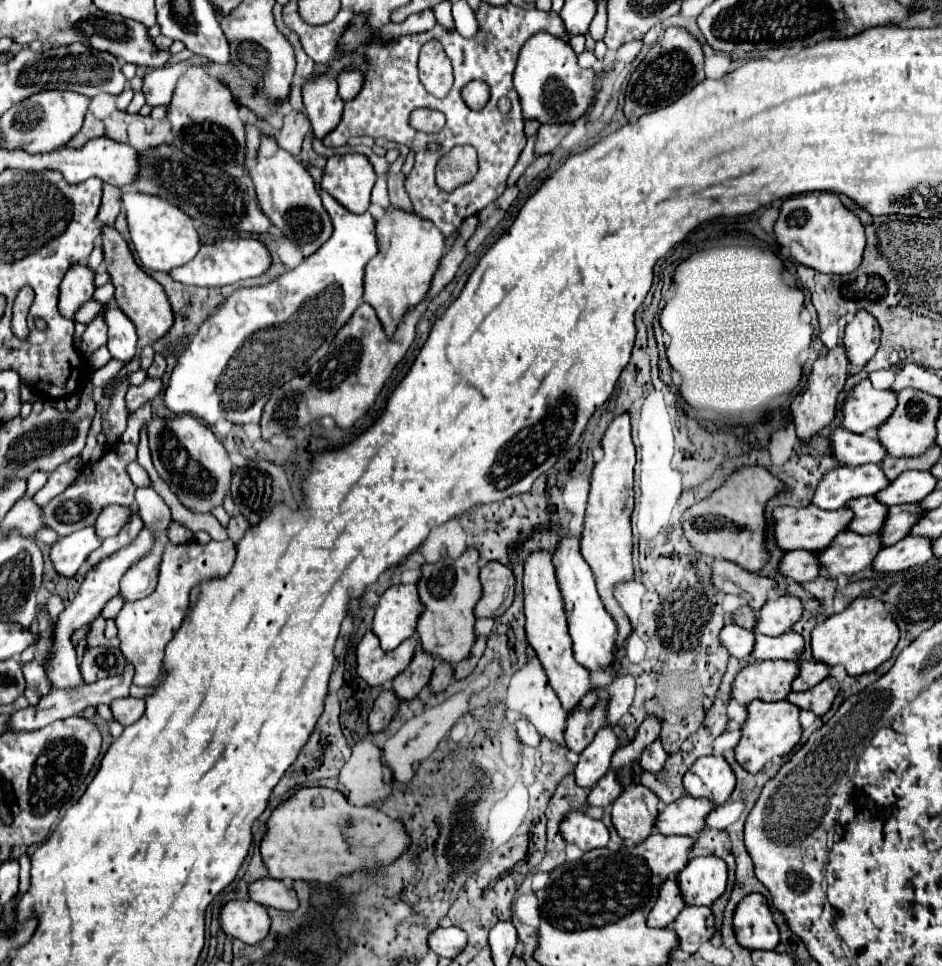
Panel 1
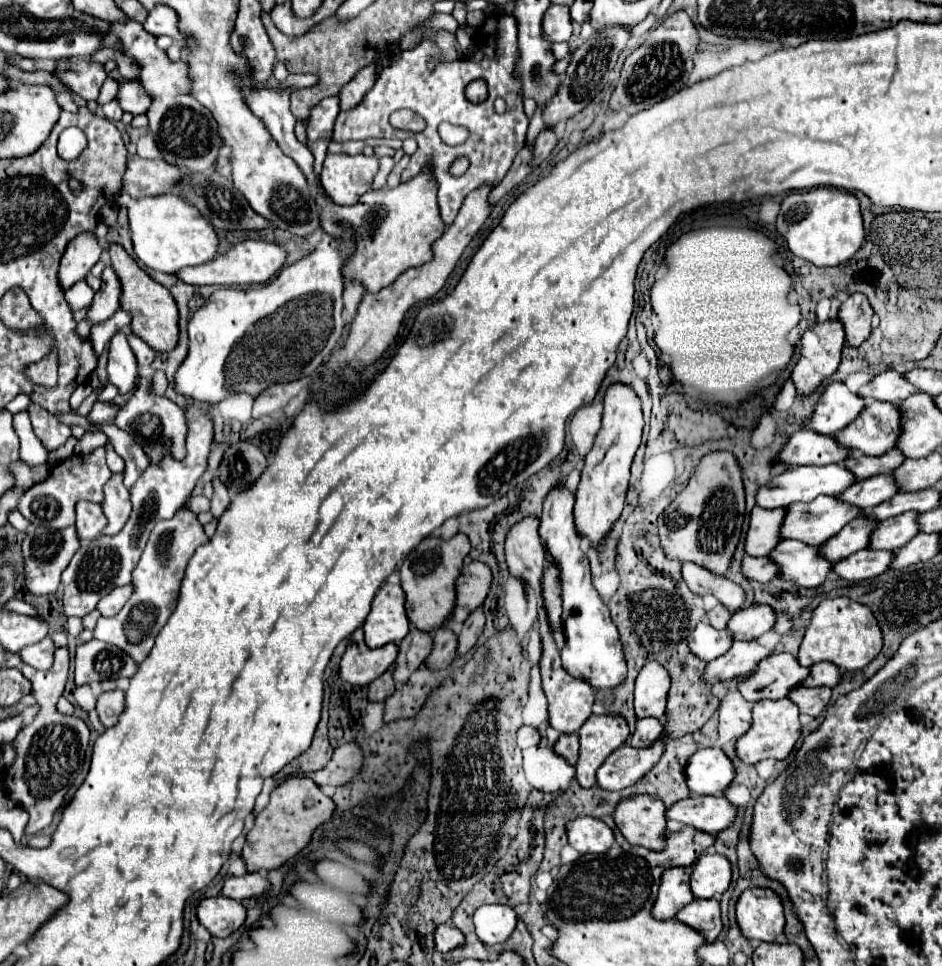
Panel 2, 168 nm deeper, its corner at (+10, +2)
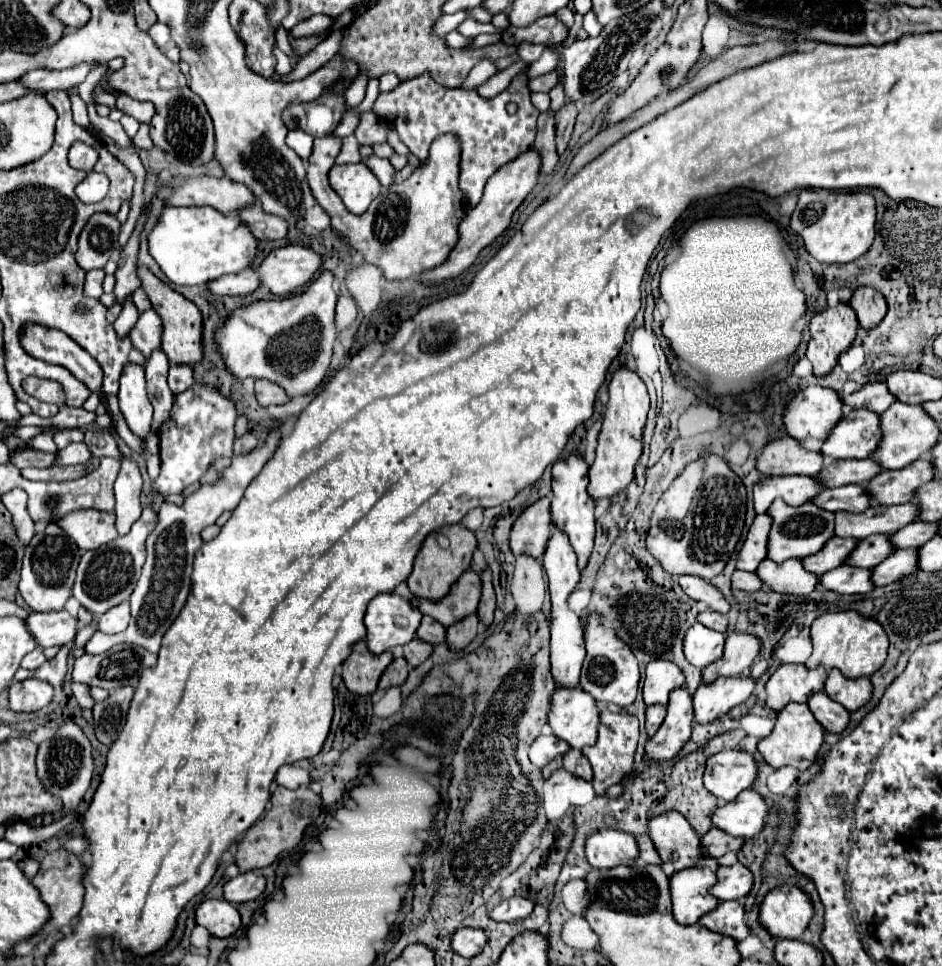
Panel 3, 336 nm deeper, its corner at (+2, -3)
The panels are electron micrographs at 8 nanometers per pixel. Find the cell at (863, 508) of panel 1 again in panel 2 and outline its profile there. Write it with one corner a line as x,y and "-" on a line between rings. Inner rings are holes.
818,496
808,504
796,502
786,508
786,516
780,526
780,538
794,538
808,546
820,546
838,534
858,514
860,512
856,506
826,496

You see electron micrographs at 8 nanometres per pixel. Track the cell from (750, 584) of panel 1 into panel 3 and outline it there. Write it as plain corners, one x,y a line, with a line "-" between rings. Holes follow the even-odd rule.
682,575
678,579
680,587
684,589
684,593
688,597
692,597
694,601
702,601
706,603
710,609
718,611
718,613
728,613
730,611
730,603
728,599
708,581
704,581
702,577
692,577
692,575

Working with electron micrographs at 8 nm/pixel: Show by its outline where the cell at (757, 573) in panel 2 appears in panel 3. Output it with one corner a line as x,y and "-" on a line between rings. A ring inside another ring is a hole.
734,571
732,575
732,587
740,589
740,591
758,591
762,587
762,581
758,579
758,575
754,573
746,573
746,571

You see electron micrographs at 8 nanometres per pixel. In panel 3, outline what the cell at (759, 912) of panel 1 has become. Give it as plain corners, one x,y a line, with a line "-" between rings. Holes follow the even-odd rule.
794,885
768,891
760,903
760,925
776,939
802,939
812,915
810,897

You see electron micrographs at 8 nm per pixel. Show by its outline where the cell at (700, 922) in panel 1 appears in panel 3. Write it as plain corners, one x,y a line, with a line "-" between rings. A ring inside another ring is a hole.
720,901
714,911
708,911
700,921
702,927
728,935
736,941
750,935
746,923
744,923
744,907
740,901

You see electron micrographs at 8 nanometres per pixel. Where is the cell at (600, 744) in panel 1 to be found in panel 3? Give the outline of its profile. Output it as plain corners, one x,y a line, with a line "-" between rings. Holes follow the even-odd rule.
602,711
600,713
600,727
598,727
598,741
592,747
584,747
582,753
586,755
586,759
592,765
594,771
594,791
608,791
612,785
622,781
622,775
626,775
632,769
634,763
634,751
638,745
638,719
634,715
628,713
610,713
610,711

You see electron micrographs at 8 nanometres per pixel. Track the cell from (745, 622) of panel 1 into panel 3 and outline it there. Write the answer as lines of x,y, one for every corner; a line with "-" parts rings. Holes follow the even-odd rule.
706,609
698,615
698,621
714,631
720,631
720,633
726,633
728,631
728,619
726,615
718,613
718,611
712,611
712,609

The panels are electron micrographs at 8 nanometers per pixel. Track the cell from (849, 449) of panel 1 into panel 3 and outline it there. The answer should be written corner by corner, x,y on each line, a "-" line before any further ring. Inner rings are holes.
780,437
764,447
758,471
764,475
818,475
824,467
820,451
808,451
794,437

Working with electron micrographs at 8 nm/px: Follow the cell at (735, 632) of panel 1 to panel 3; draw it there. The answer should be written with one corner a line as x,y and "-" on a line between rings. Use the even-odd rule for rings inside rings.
696,623
684,637
684,655
694,667
708,667
710,663
714,663
714,659
722,657
724,639
726,635
712,631
702,623

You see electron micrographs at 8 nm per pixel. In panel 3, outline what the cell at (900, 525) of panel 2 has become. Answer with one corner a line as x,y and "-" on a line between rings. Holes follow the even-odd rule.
870,535
868,539
862,539
850,559
846,561
848,565
854,567
864,567
864,569
874,569
890,551
896,551
896,547
890,547
890,535

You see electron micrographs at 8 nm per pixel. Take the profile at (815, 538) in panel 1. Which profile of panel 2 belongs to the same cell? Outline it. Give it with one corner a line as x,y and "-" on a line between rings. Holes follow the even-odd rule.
754,506
750,512
750,526
746,532
746,554
748,556
768,556
770,550
780,542
778,526
782,522
784,508
766,510

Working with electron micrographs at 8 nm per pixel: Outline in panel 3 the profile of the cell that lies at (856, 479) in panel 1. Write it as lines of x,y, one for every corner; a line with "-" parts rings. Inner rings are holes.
786,475
786,477
768,477
754,485
754,509
756,513
766,513
770,503
780,497
788,505
802,505
814,499
824,491
824,483
818,477
806,475

